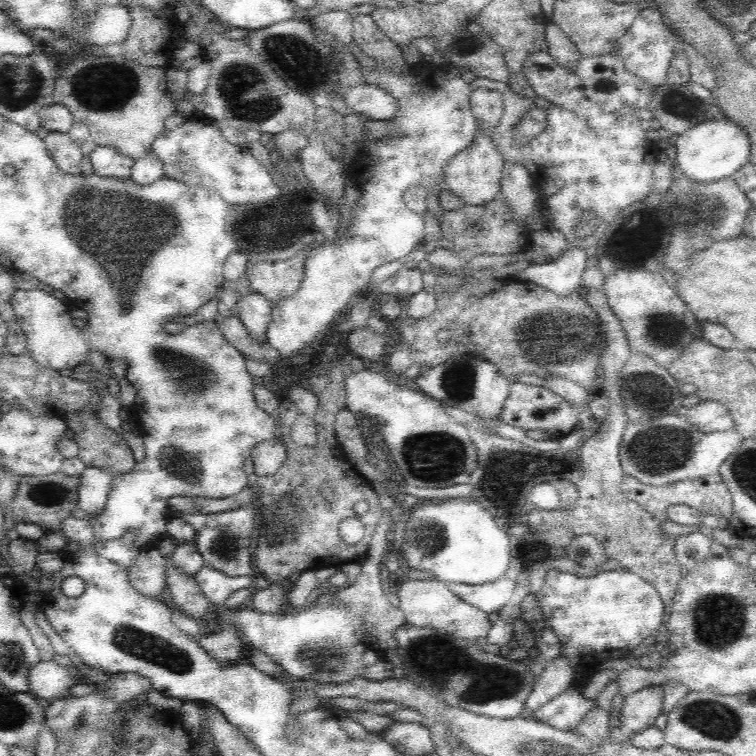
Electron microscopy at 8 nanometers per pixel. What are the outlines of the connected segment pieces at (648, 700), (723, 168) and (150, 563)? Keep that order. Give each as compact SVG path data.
M648 686L624 698L618 722L626 734L646 730L654 726L654 720L662 714L664 708L664 688Z
M726 116L720 120L706 120L694 128L688 128L688 132L678 136L676 140L678 156L674 166L678 166L688 180L694 180L700 184L712 184L724 178L734 178L734 172L744 162L750 160L750 148L752 148L752 142L748 132L736 122L726 120Z
M154 546L142 548L136 564L128 568L130 586L140 592L140 596L148 596L154 600L166 600L166 578L168 578L168 562Z

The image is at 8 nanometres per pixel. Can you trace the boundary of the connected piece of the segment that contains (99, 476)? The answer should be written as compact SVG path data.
M86 468L80 474L78 486L78 514L96 518L96 514L104 512L112 488L112 474L104 468Z

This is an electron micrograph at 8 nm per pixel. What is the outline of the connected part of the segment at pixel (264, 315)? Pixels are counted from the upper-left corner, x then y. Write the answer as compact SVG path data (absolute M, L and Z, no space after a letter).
M248 292L238 300L236 310L248 336L254 342L268 344L268 326L272 322L272 302L262 294Z

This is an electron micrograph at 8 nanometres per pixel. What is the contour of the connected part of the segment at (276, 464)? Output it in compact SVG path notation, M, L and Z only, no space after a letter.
M270 438L256 448L252 448L252 460L254 460L254 474L258 476L270 476L274 474L286 458L286 444L280 438Z

